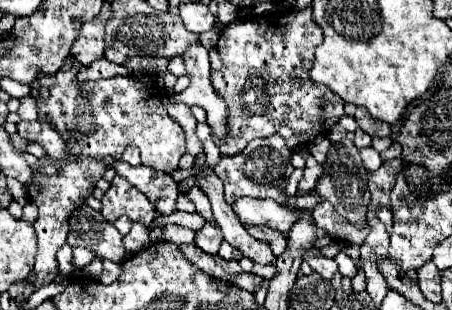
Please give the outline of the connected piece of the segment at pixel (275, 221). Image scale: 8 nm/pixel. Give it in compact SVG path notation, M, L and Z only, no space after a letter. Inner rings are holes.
M254 198L236 200L232 204L232 210L242 224L268 226L278 232L288 232L300 216L300 212L292 212L286 206L276 204L274 200L254 200Z

